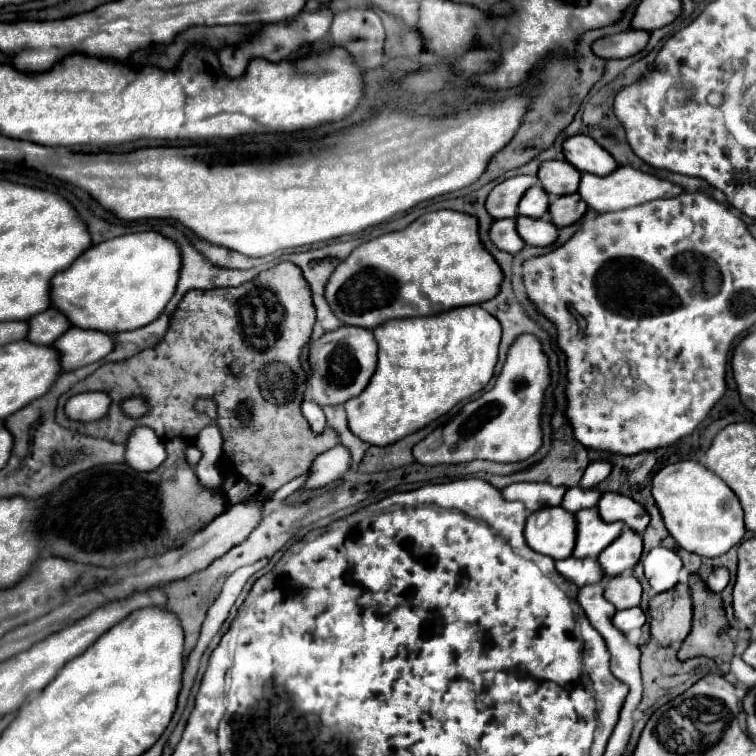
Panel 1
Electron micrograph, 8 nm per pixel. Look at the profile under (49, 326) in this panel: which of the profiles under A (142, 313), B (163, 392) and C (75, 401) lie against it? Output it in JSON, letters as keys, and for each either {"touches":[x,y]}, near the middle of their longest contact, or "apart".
{"A":{"touches":[64,313]},"B":"apart","C":"apart"}

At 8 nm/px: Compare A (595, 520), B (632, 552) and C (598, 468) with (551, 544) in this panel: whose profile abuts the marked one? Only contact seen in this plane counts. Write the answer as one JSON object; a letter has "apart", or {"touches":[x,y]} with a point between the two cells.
{"A":{"touches":[575,535]},"B":"apart","C":"apart"}

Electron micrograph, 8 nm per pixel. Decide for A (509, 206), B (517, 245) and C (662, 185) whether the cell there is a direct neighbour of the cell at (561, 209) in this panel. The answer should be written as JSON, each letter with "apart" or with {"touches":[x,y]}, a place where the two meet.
{"A":"apart","B":"apart","C":{"touches":[583,199]}}

